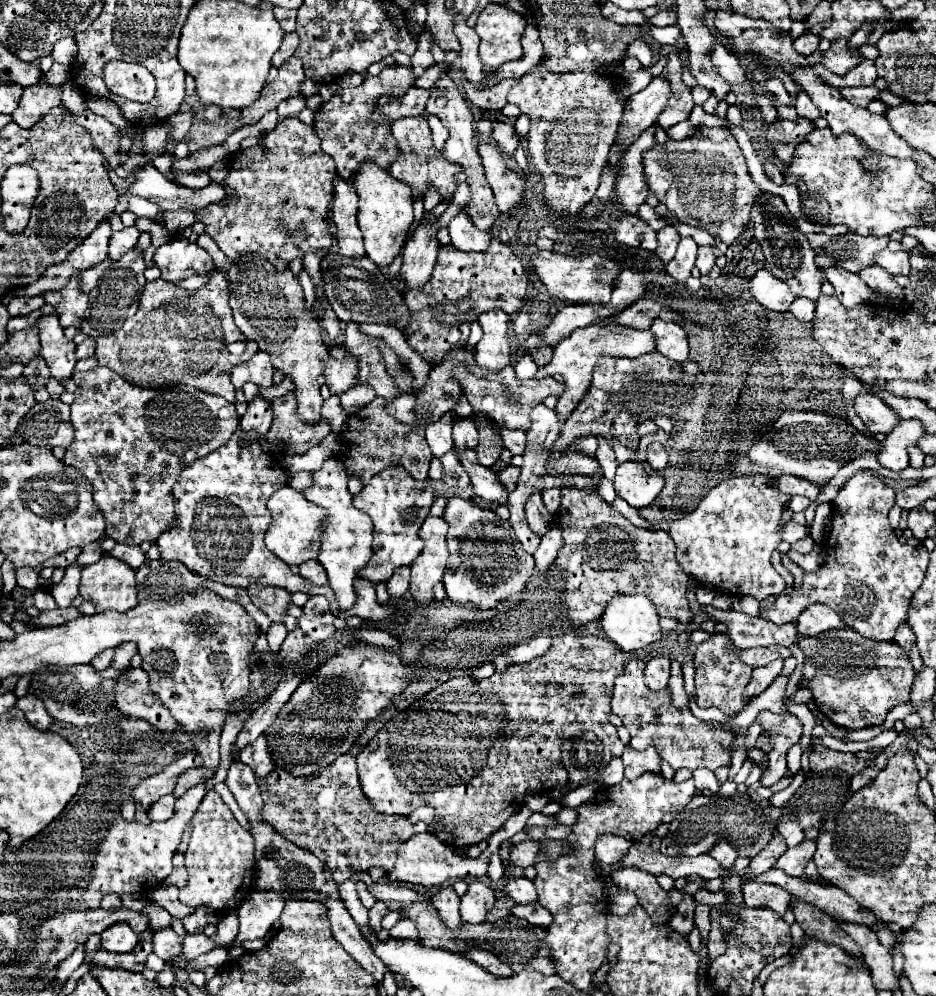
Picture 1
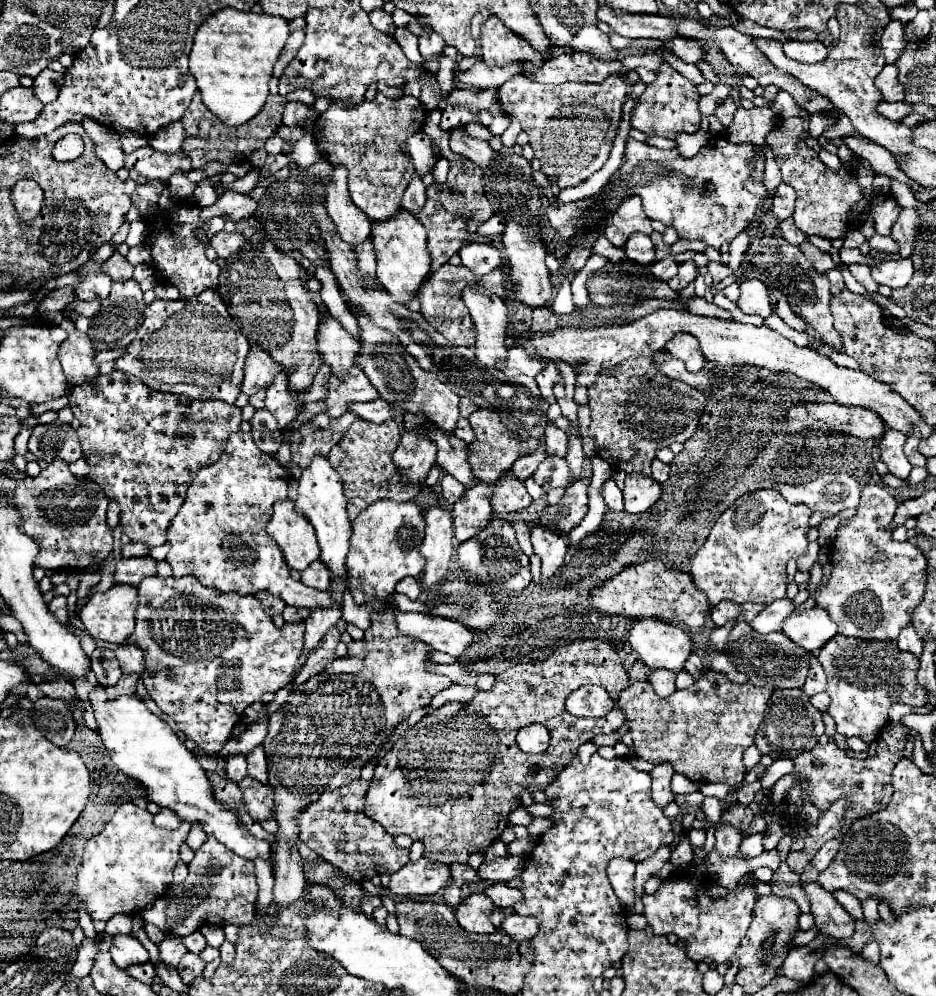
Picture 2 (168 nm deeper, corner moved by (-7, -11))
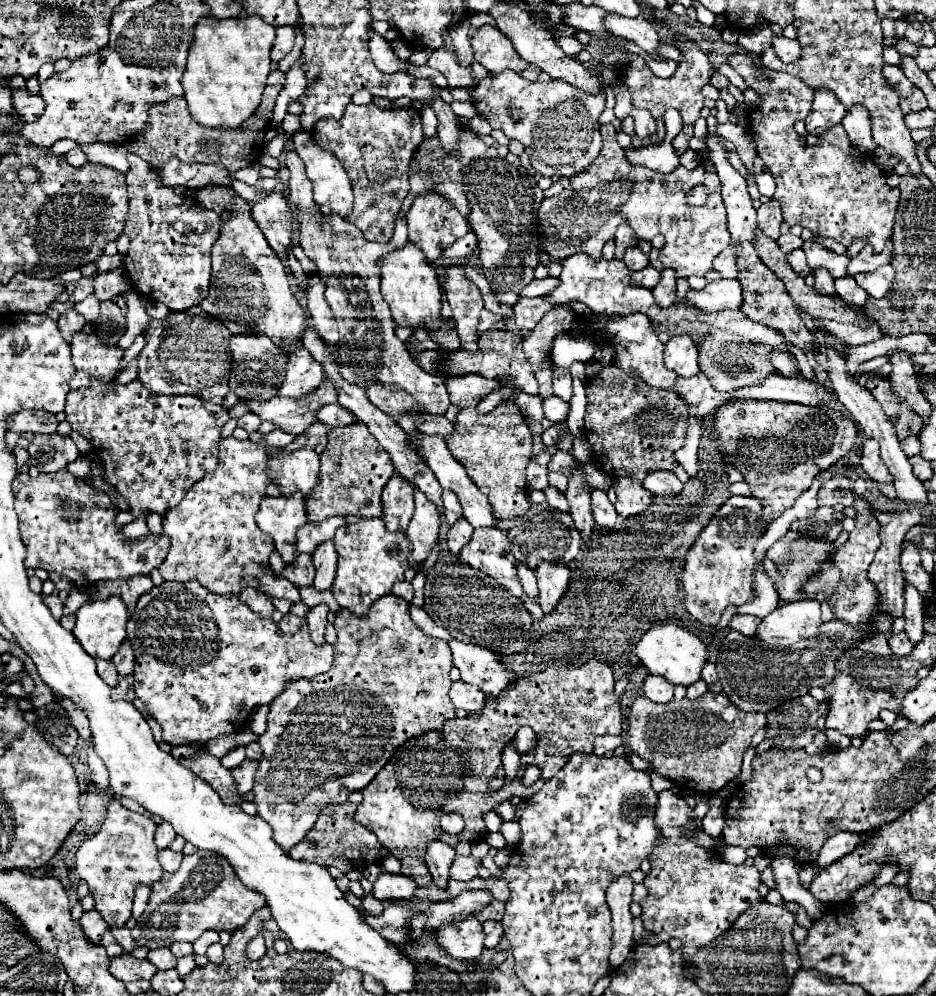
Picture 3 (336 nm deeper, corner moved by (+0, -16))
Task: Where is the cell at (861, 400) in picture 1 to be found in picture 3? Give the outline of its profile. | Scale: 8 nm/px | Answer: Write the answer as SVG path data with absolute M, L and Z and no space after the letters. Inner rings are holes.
M730 400L728 404L720 404L712 418L716 448L744 476L744 482L752 488L752 496L764 504L764 526L786 508L792 508L796 498L810 488L814 476L848 454L858 434L856 424L832 408L810 408L774 400Z

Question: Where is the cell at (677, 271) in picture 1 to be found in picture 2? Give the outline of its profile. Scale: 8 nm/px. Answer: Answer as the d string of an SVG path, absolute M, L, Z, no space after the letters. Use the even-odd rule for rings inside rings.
M687 261L687 263L679 265L679 273L673 279L669 279L667 283L669 283L671 289L681 291L681 289L685 289L695 279L695 275L697 275L697 265L691 263L691 261Z

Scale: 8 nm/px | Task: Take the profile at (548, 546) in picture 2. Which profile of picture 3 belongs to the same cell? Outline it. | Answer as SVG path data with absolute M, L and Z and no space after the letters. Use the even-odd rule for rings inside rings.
M542 564L536 570L538 588L540 588L540 606L544 614L554 612L560 598L566 594L570 584L570 570L562 564Z

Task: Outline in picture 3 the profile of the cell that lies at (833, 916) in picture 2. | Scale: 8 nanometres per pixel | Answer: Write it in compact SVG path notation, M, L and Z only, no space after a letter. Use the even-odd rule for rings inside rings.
M782 856L782 858L774 858L772 864L770 864L772 872L774 872L774 880L776 880L776 890L782 894L784 900L792 900L792 902L798 902L812 920L818 920L824 910L822 910L822 902L818 902L810 890L802 888L800 886L800 880L798 880L798 870L800 866L788 858L788 856Z

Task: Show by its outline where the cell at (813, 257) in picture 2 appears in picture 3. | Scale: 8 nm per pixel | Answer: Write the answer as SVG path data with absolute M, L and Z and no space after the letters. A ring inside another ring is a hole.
M794 250L794 252L786 254L786 262L790 264L790 268L792 268L794 272L800 273L800 276L803 278L809 274L809 271L811 272L803 250Z

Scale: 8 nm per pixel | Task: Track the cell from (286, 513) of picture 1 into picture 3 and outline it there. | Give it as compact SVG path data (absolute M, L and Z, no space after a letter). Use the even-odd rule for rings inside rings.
M294 492L292 496L266 496L260 502L260 510L256 514L258 526L268 532L274 540L274 548L286 562L296 558L296 530L306 524L304 496Z

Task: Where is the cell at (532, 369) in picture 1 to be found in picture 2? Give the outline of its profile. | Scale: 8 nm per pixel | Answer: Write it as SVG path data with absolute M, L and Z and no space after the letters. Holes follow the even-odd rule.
M553 363L547 365L547 367L535 377L535 381L537 381L539 389L541 389L541 395L543 395L549 403L555 401L555 397L553 397L553 385L555 385L557 379L559 379L559 371L557 371L557 367L555 367Z

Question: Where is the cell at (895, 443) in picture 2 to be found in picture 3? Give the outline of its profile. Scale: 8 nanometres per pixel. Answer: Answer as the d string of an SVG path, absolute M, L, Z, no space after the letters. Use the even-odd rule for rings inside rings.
M866 440L866 442L864 442L860 466L864 468L864 472L868 474L870 480L874 480L874 482L886 482L886 484L892 482L892 476L890 476L888 468L886 468L884 462L880 460L878 442L876 442L876 440Z

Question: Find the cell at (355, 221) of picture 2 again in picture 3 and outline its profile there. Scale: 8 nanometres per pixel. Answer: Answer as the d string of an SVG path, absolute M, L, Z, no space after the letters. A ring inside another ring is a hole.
M300 130L294 136L294 150L298 152L298 156L306 164L306 174L308 174L308 180L312 182L314 200L322 208L322 212L326 212L326 214L338 212L340 216L346 216L352 210L352 186L350 186L350 180L346 176L346 170L342 168L342 164L334 156L334 152L328 152L328 148L320 148L312 140L310 132L304 132L304 130Z

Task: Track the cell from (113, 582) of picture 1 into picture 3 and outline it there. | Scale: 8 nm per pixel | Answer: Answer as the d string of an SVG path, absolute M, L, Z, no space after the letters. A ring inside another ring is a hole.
M112 596L108 600L92 600L84 604L76 612L76 628L72 634L80 642L80 646L92 656L92 658L102 658L102 660L112 660L116 650L120 648L122 640L126 638L126 622L128 622L128 610L122 604L120 598Z

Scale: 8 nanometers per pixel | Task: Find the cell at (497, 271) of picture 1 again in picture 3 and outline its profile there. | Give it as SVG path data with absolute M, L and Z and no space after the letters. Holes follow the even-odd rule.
M442 320L440 330L434 330L434 332L430 332L430 334L432 334L434 342L438 342L444 350L456 350L456 348L460 348L458 332L448 326L448 320Z

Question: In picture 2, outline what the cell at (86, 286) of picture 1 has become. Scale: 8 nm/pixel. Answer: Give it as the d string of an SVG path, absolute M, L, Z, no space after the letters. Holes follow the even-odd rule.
M93 299L93 301L75 301L73 305L71 305L79 315L83 315L83 317L93 317L97 311L99 311L99 307L101 307L101 301L99 299Z

